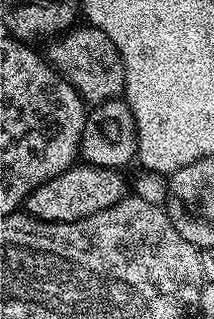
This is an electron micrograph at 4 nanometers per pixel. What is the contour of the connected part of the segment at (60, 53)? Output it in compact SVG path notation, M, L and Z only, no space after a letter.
M74 26L68 32L50 39L47 59L52 68L75 89L86 105L101 104L105 100L116 100L125 90L125 67L119 50L103 34L103 30L92 26Z

